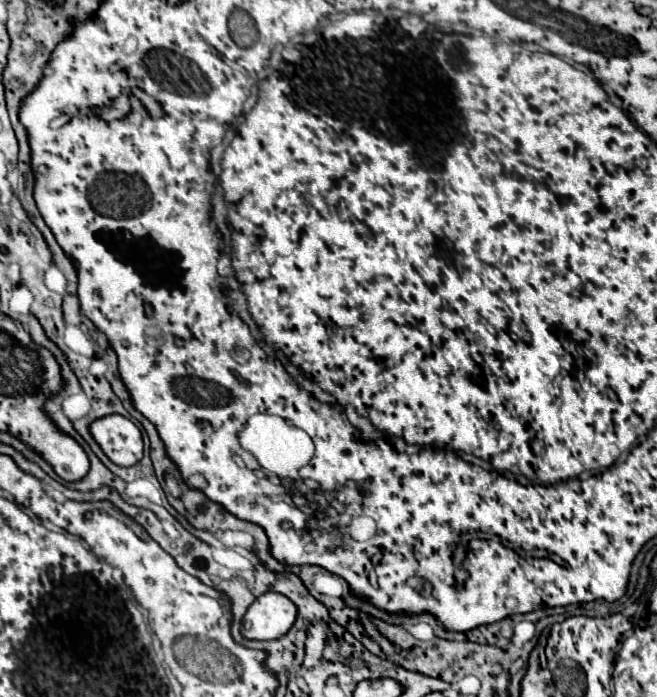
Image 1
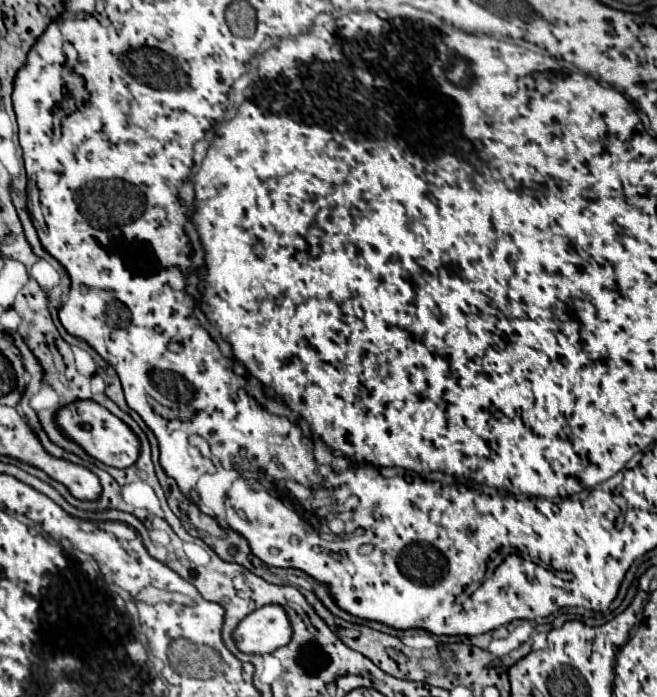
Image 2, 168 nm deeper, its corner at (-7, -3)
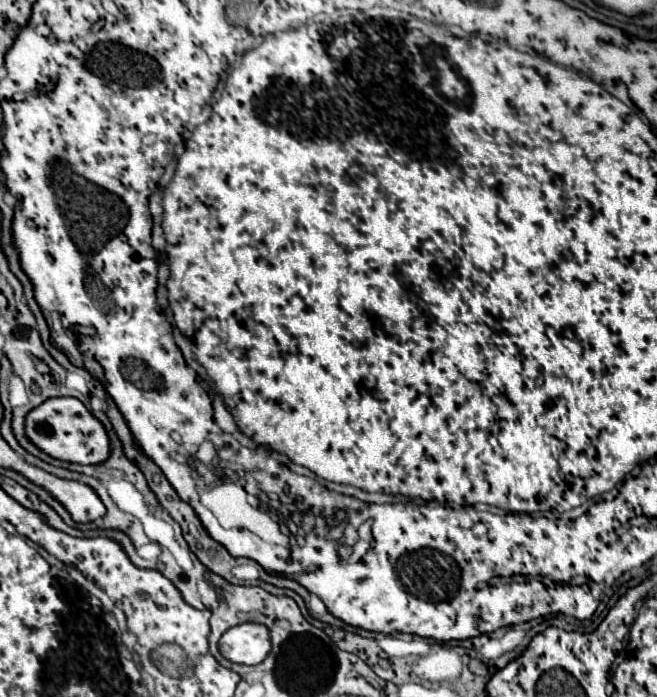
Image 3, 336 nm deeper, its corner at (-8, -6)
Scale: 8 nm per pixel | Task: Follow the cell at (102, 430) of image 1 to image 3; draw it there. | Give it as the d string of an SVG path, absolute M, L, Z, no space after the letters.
M74 397L46 399L42 405L34 407L26 413L24 433L42 453L60 461L96 465L110 455L110 439L102 423Z

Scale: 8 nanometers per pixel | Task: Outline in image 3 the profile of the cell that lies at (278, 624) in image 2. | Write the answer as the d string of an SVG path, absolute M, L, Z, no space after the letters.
M256 623L236 625L220 637L218 649L230 663L258 665L264 661L270 649L268 629Z

